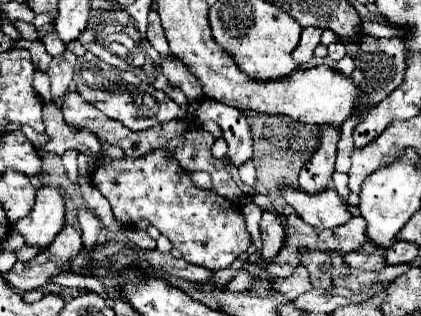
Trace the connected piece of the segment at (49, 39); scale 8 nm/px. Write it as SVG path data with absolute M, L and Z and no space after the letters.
M53 33L53 35L47 35L45 39L41 39L43 41L43 45L45 45L45 49L47 49L47 53L49 55L57 55L57 53L63 53L65 51L65 43Z

